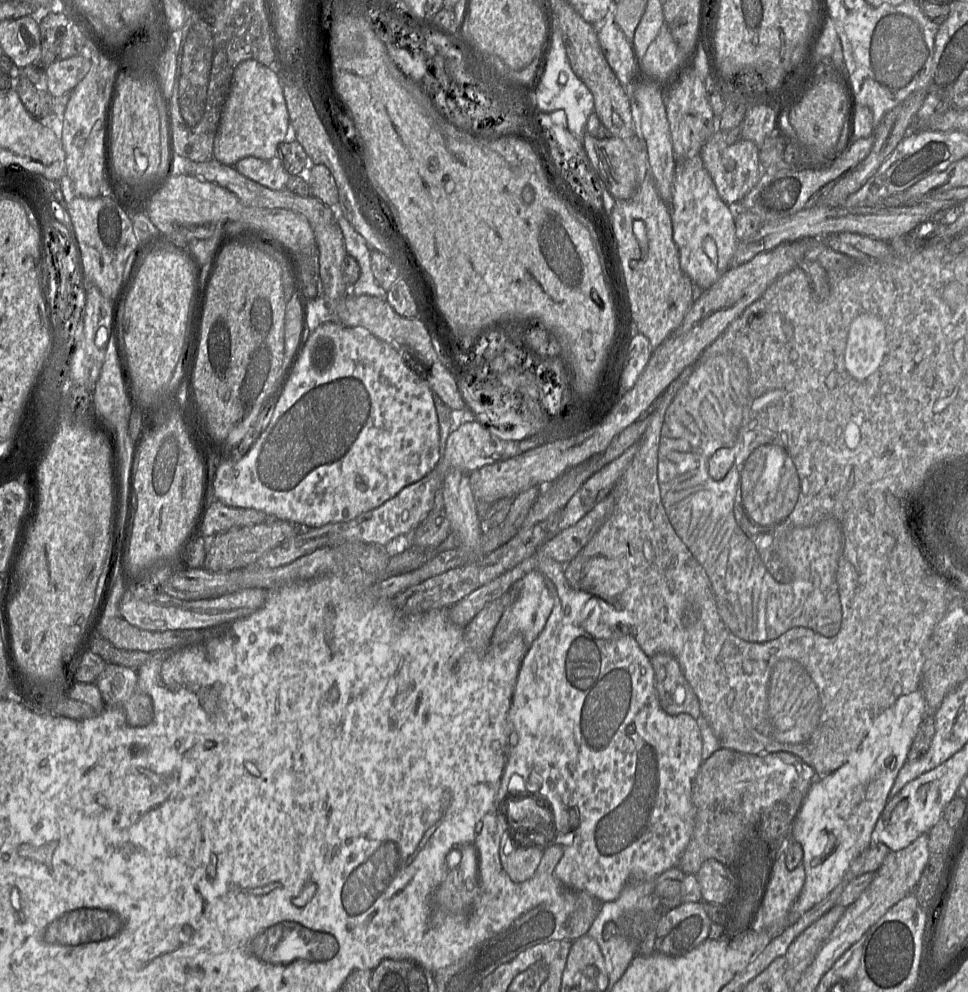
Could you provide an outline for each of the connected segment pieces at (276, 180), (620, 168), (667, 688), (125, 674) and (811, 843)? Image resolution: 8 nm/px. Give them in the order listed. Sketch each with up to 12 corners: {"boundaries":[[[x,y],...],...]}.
{"boundaries":[[[280,156],[244,157],[234,168],[272,190],[290,177]],[[641,135],[583,146],[615,199],[629,199],[650,171]],[[677,659],[650,660],[661,708],[701,718],[699,699]],[[107,663],[96,681],[106,707],[133,727],[154,718],[135,669]],[[921,690],[873,717],[811,784],[791,831],[791,924],[869,847],[925,716]]]}

